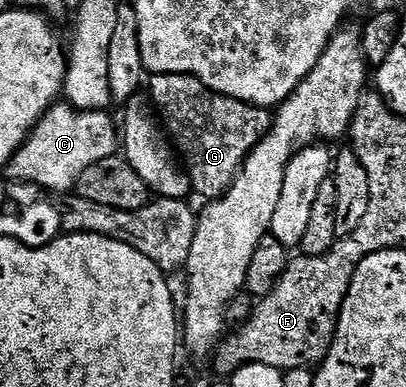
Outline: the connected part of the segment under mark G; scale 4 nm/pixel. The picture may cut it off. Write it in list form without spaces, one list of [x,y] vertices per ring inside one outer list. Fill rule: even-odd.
[[[188,72],[151,75],[148,88],[149,84],[148,95],[157,115],[190,173],[191,189],[206,196],[207,201],[221,198],[232,186],[250,151],[269,132],[271,113],[255,104],[213,92]]]

